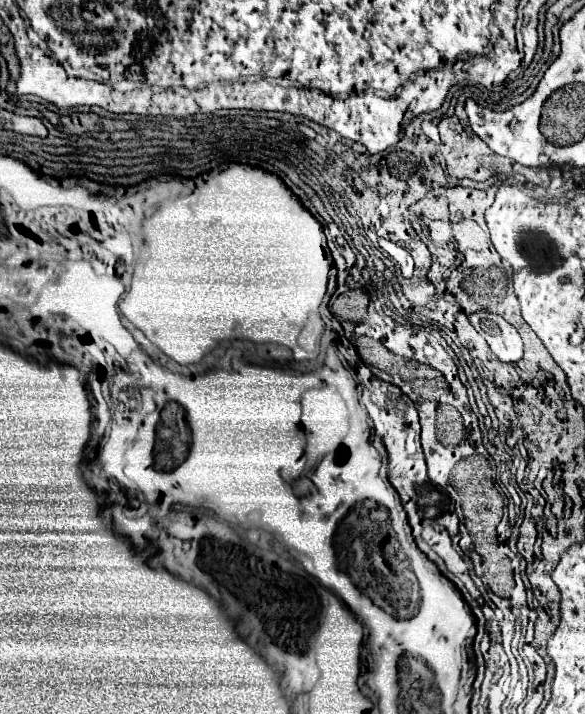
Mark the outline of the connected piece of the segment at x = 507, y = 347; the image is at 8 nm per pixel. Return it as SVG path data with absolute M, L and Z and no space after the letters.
M476 311L468 315L474 329L486 339L492 353L504 363L516 363L522 359L522 339L516 327L490 311Z

